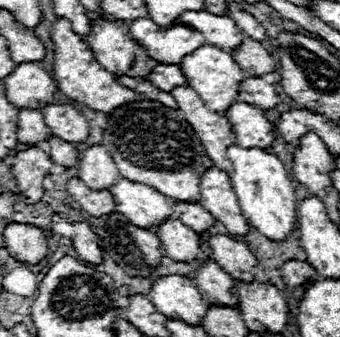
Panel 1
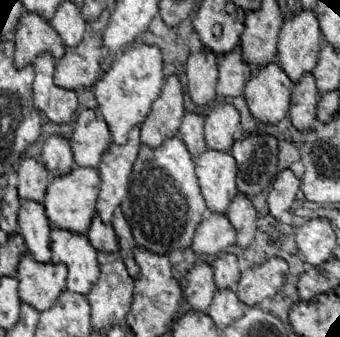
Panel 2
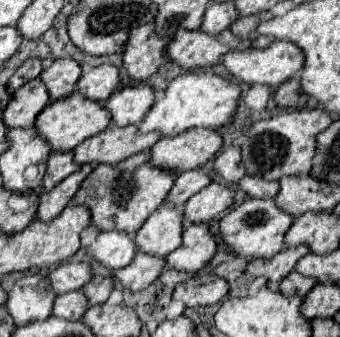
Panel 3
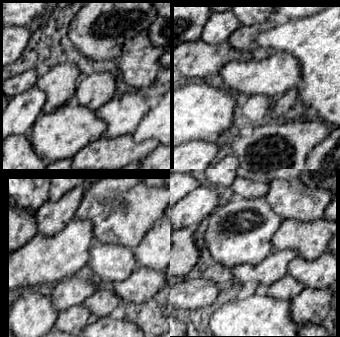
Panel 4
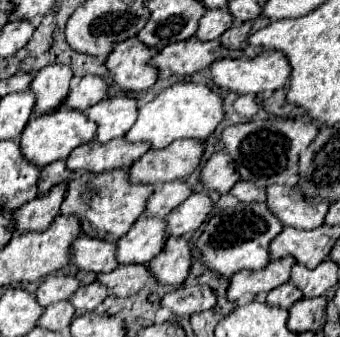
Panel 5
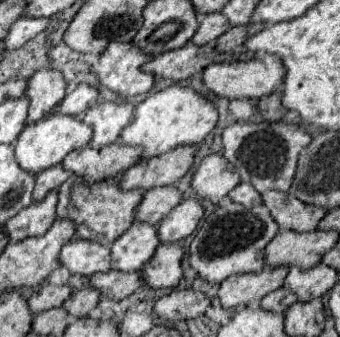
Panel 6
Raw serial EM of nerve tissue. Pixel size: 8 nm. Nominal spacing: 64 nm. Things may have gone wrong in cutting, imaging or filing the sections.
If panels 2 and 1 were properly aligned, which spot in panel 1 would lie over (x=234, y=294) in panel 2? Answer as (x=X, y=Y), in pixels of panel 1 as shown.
(x=32, y=140)

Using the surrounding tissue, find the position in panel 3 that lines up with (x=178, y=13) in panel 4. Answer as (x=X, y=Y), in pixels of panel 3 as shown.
(x=174, y=7)

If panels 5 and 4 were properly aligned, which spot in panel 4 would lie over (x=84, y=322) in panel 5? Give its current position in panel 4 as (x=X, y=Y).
(x=92, y=332)

